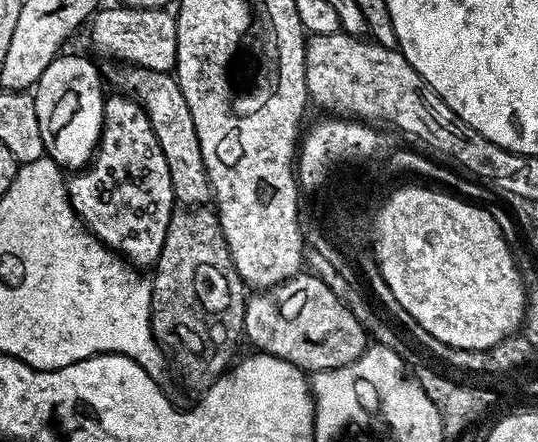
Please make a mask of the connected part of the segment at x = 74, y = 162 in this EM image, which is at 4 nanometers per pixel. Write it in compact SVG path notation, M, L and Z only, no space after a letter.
M59 55L37 80L33 98L39 114L39 131L43 134L43 147L52 161L77 171L93 160L105 122L106 90L101 90L103 73L85 57Z

